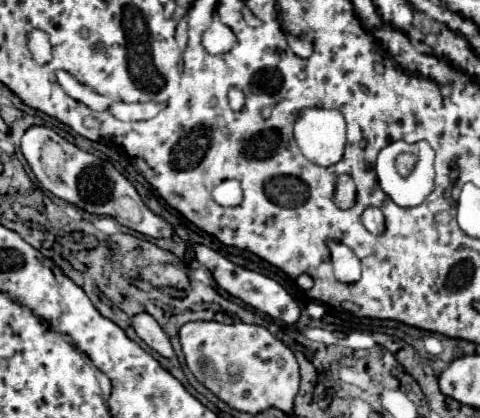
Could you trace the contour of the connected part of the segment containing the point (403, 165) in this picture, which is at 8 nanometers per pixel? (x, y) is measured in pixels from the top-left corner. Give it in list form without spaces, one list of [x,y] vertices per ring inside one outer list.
[[[403,153],[402,155],[399,155],[398,161],[396,161],[396,167],[398,167],[398,172],[401,175],[406,175],[406,173],[410,173],[410,171],[414,169],[415,164],[416,157],[408,153]]]

